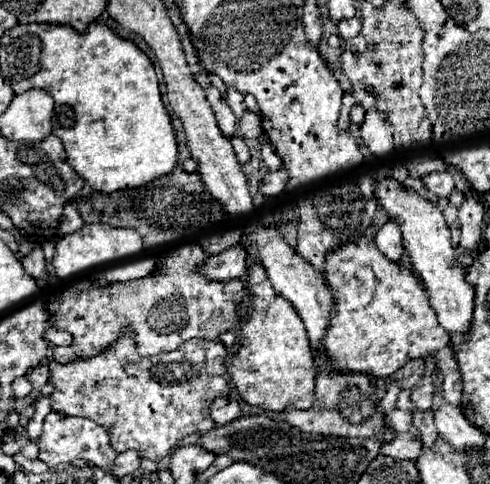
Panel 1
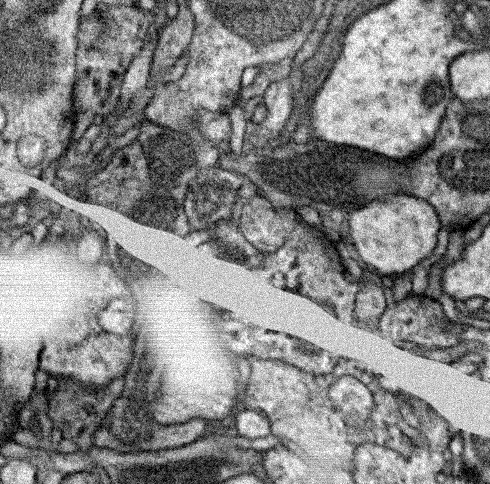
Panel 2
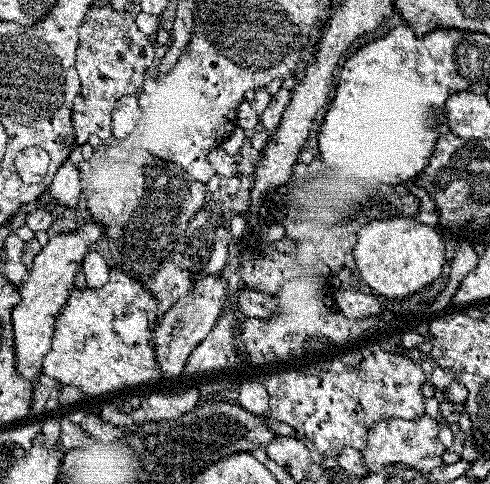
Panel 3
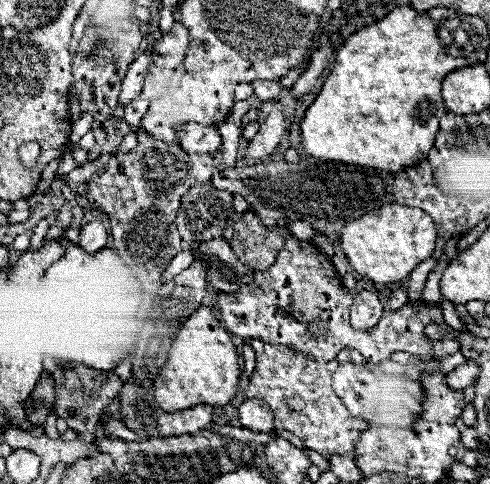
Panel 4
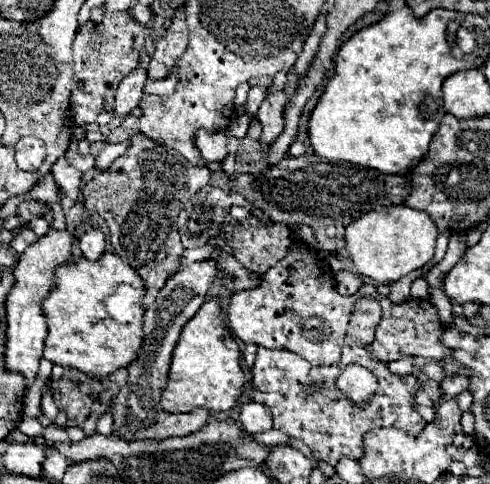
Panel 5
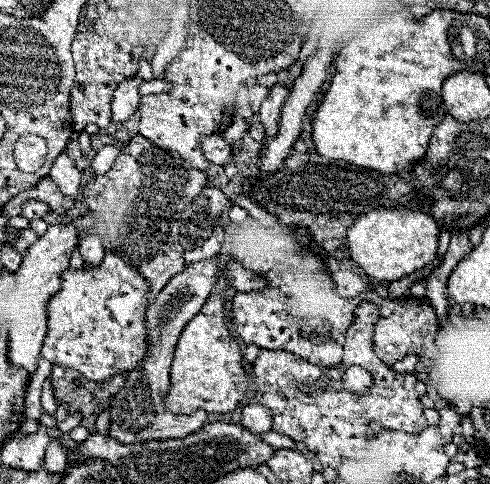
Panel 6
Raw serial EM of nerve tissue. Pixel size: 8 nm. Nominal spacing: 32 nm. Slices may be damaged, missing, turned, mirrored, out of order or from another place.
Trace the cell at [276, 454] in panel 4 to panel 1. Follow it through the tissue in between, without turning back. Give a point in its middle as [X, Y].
[185, 464]

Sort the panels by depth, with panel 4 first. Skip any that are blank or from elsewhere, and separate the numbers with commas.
4, 2, 5, 6, 3, 1

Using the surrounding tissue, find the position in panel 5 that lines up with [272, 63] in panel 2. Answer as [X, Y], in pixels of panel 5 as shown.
[265, 79]

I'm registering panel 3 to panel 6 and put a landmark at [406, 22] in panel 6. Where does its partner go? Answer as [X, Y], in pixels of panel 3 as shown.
[410, 38]

